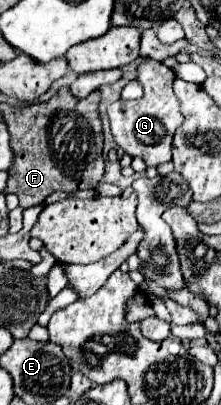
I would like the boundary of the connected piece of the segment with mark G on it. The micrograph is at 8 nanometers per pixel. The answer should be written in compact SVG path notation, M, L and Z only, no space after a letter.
M146 59L138 67L138 81L144 87L144 97L138 101L114 101L108 107L108 119L110 119L110 133L120 149L128 153L130 157L140 157L146 165L158 167L166 161L170 161L170 143L174 137L174 131L182 125L182 113L178 107L178 99L174 99L172 83L176 75L170 67L164 67L160 61Z

